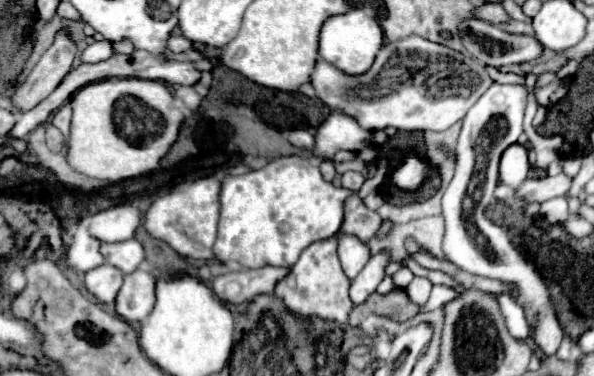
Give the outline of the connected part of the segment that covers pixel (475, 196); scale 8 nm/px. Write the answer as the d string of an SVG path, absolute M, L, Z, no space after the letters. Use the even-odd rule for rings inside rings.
M494 83L466 113L462 119L462 131L456 143L456 171L442 197L442 211L446 219L444 235L444 253L446 257L466 273L492 277L500 281L510 281L518 285L516 301L524 307L528 321L532 323L538 315L538 333L536 343L544 353L554 353L564 339L564 333L556 321L556 315L550 307L550 297L544 279L536 267L524 259L524 255L512 245L510 233L504 227L494 225L484 217L484 211L494 203L494 189L498 185L498 163L506 147L518 141L522 133L522 117L528 103L528 89L524 85L498 85ZM484 237L486 245L480 247L478 239Z

